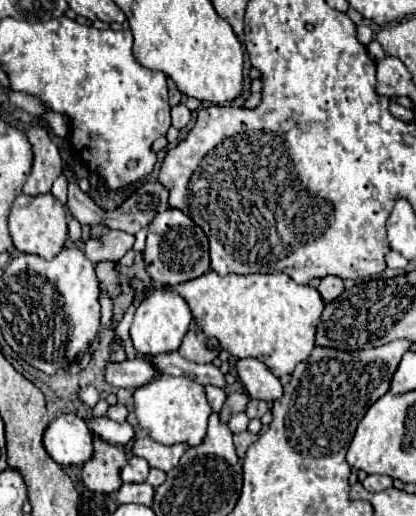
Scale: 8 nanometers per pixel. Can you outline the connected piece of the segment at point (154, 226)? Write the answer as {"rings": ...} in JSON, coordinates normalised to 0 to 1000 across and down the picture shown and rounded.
{"rings":[[[430,405],[382,413],[353,440],[353,479],[344,486],[349,521],[382,552],[430,552],[502,525],[502,467],[478,436]]]}

